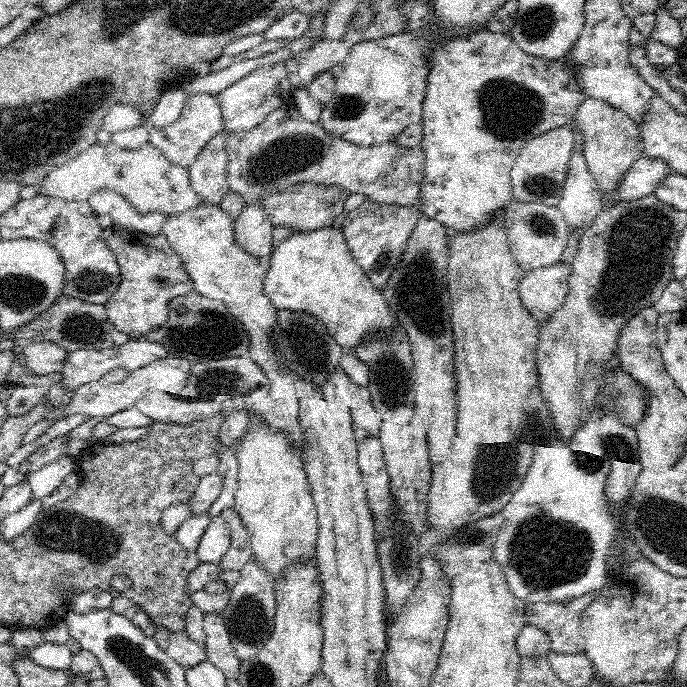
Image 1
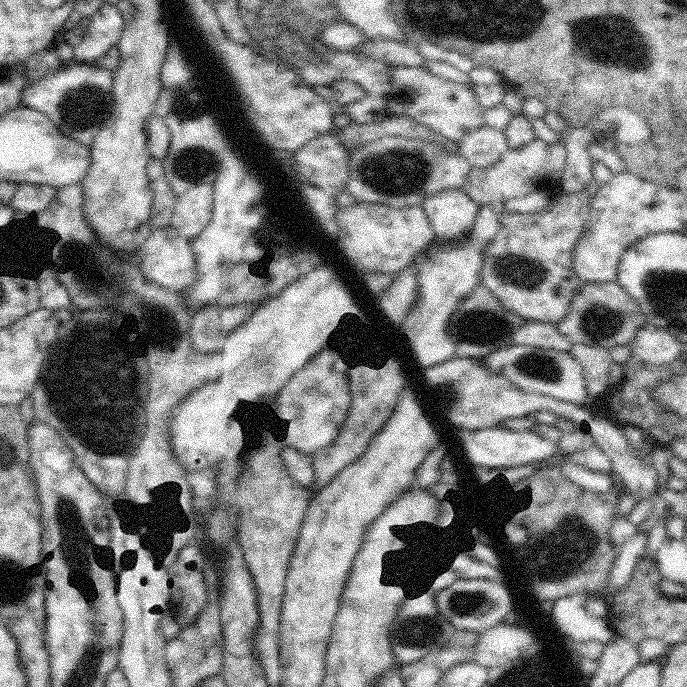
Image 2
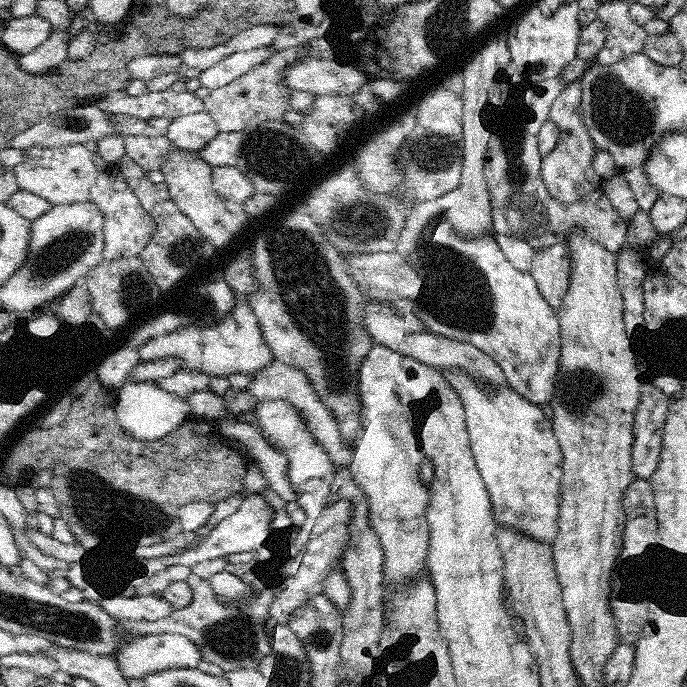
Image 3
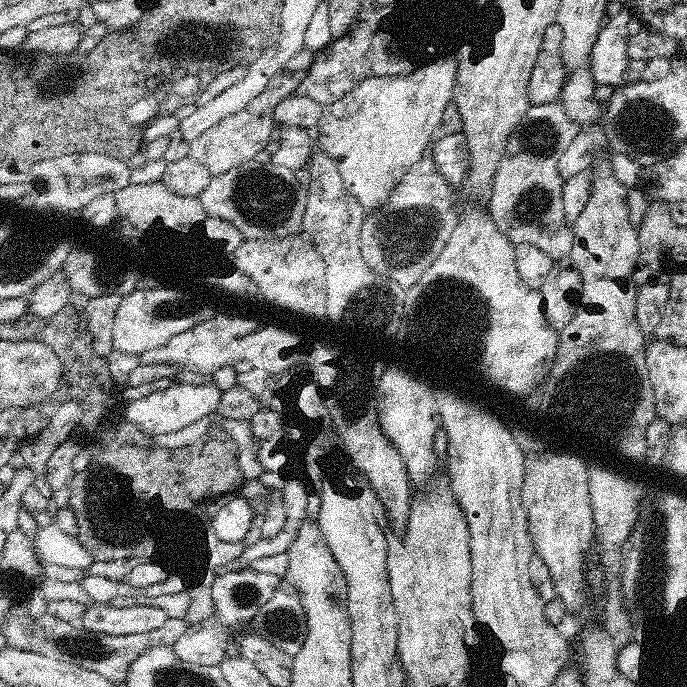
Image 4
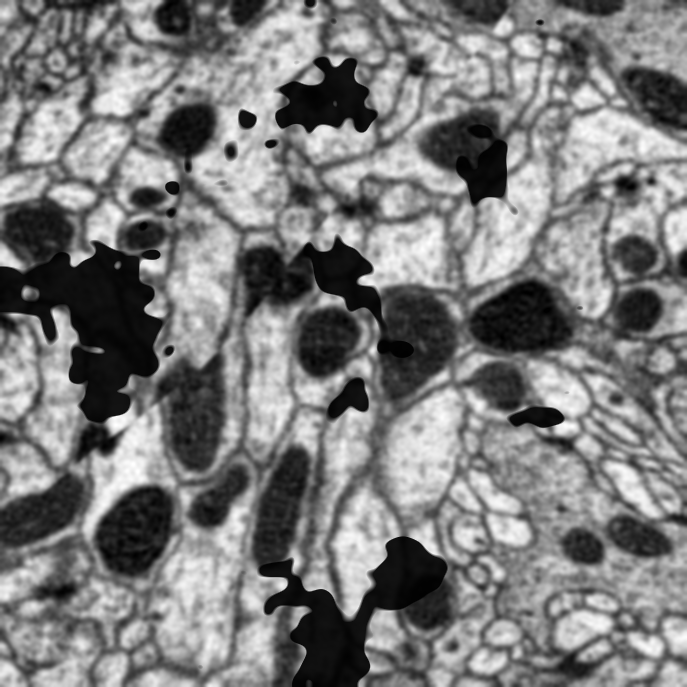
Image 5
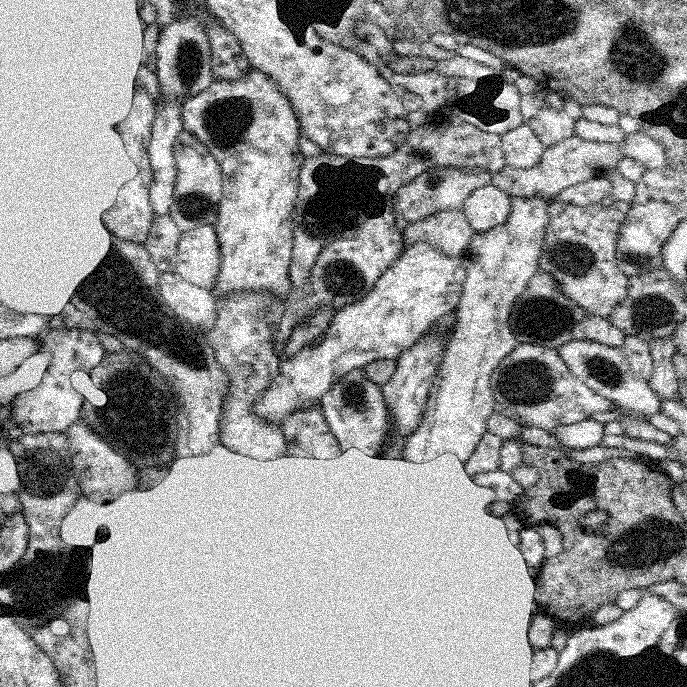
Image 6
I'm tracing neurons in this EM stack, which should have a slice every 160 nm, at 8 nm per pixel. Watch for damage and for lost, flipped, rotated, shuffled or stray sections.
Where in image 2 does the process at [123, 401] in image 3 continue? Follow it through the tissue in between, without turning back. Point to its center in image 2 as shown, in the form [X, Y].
[492, 447]

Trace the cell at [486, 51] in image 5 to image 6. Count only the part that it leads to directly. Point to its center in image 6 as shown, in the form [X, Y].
[551, 126]

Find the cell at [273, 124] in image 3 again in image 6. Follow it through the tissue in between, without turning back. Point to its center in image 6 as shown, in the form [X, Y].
[440, 188]

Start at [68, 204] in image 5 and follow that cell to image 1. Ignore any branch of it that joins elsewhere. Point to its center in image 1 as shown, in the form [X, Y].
[644, 176]

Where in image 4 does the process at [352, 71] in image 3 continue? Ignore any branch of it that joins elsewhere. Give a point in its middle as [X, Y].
[298, 111]

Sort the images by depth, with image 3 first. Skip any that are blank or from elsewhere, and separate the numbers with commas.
3, 4, 2, 6, 1, 5

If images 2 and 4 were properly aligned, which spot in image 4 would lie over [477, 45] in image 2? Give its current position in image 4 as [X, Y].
[202, 78]

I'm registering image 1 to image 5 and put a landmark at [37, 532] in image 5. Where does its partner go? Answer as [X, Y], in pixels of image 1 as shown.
[658, 532]

